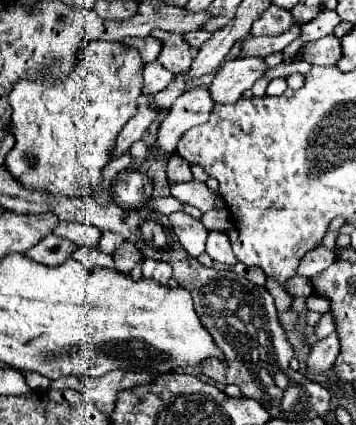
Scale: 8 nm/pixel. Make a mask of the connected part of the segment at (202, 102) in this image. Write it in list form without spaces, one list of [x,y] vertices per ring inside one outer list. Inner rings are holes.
[[[206,87],[186,91],[182,97],[178,97],[178,101],[170,107],[164,121],[160,123],[154,151],[158,155],[176,153],[176,145],[178,145],[180,137],[188,129],[192,129],[200,123],[206,123],[212,113],[212,107],[214,107],[214,103],[212,103]]]

